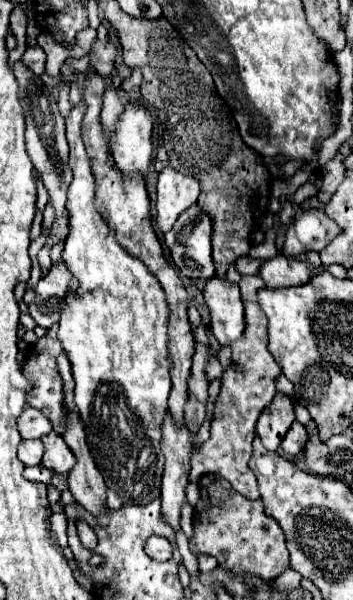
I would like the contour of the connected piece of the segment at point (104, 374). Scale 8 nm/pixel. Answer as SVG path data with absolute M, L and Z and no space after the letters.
M84 103L72 107L66 119L66 137L70 145L68 165L72 169L72 183L68 187L66 209L70 213L70 235L64 245L64 261L70 273L78 279L76 293L68 295L68 305L62 311L58 339L66 351L72 377L76 381L74 403L88 435L88 447L102 473L108 489L128 505L146 505L160 497L160 479L164 471L164 455L160 451L162 419L166 415L166 401L172 387L170 363L168 363L168 305L164 291L156 277L140 263L140 259L128 255L114 239L112 229L104 223L100 211L94 207L94 175L80 135L80 121L84 117Z

